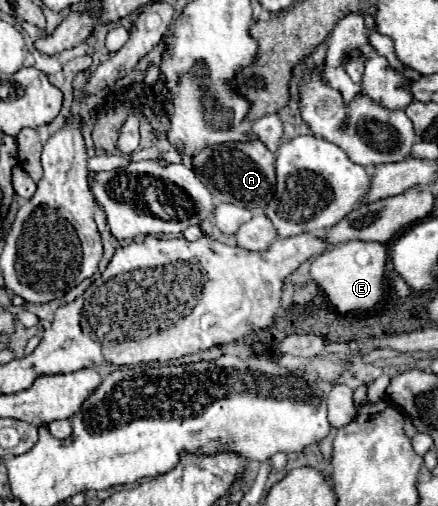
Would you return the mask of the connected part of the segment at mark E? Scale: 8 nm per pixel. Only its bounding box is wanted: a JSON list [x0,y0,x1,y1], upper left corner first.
[310,240,386,312]

